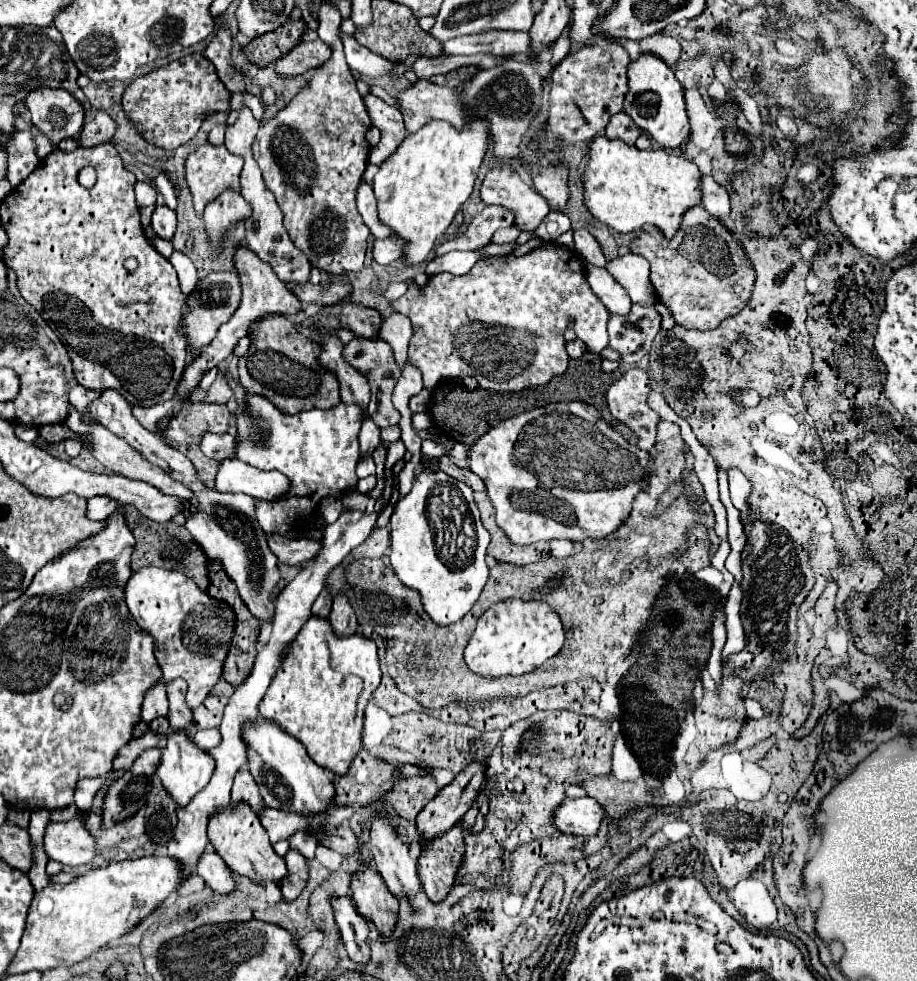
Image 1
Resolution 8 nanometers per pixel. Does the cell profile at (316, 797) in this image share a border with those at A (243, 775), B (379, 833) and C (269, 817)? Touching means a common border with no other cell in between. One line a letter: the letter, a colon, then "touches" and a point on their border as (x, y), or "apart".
A: touches (257, 785)
B: apart
C: touches (277, 808)

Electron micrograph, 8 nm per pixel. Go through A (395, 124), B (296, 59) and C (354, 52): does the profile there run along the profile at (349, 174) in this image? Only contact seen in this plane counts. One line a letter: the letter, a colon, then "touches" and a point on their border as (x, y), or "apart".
A: touches (367, 112)
B: touches (330, 52)
C: touches (344, 52)

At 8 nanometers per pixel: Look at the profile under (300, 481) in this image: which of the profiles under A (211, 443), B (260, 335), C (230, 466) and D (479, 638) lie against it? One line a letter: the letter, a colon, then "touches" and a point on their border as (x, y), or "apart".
A: touches (236, 446)
B: touches (286, 412)
C: touches (267, 470)
D: apart

